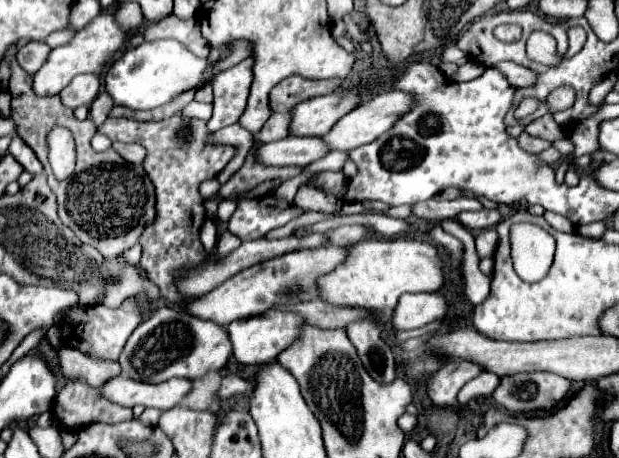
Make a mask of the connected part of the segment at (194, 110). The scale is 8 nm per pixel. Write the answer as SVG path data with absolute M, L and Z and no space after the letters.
M192 100L184 110L182 110L182 116L184 118L198 118L208 121L212 115L212 104L203 104Z

